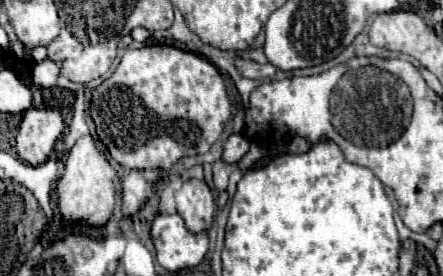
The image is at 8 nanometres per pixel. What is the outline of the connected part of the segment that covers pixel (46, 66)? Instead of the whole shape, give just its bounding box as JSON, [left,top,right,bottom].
[32,59,60,87]

